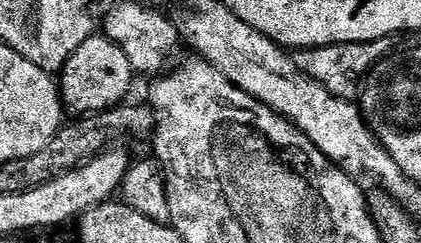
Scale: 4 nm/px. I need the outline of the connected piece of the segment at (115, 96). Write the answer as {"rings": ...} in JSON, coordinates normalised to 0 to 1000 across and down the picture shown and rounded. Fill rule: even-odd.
{"rings":[[[226,148],[200,165],[190,198],[171,222],[162,263],[143,292],[143,383],[147,432],[176,477],[238,469],[292,432],[318,354],[323,292],[295,222],[295,198],[249,148]]]}

